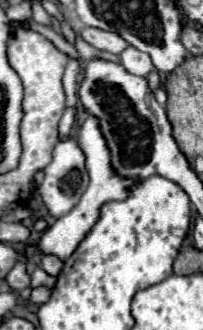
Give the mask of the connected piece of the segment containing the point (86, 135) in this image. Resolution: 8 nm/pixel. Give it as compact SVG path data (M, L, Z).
M88 117L80 129L80 137L78 137L78 143L82 147L82 151L86 153L86 165L88 165L88 173L90 173L90 185L86 189L86 193L82 195L80 203L66 215L58 217L56 223L52 227L48 227L44 233L42 233L42 241L38 243L38 249L42 253L54 253L58 255L62 261L66 261L72 251L78 247L78 243L86 237L86 233L92 229L92 225L98 221L98 211L104 203L108 201L118 201L118 199L124 199L128 197L128 187L132 185L130 179L122 179L118 177L112 167L110 167L110 151L106 147L106 141L98 129L98 119L96 117Z

